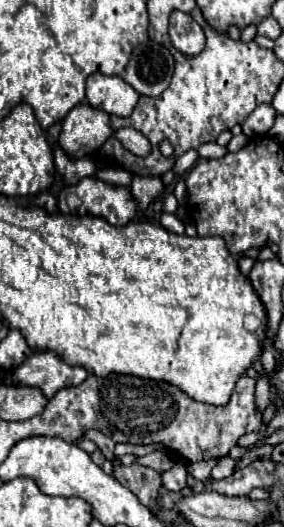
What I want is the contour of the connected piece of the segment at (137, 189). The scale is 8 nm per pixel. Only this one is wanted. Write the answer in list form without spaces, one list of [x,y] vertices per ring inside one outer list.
[[[134,177],[132,179],[132,195],[138,201],[138,211],[144,211],[156,197],[162,195],[162,179],[160,177]]]

